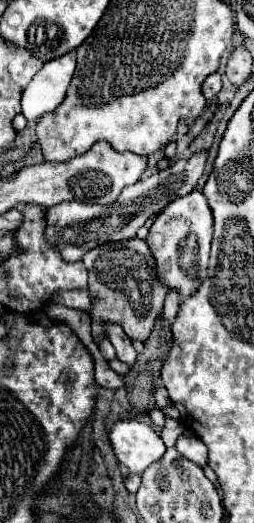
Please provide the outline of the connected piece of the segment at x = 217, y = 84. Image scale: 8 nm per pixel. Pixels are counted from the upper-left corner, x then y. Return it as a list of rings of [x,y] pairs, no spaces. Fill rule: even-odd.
[[[213,72],[205,82],[203,82],[203,94],[205,98],[215,98],[221,90],[221,76],[219,72]]]

